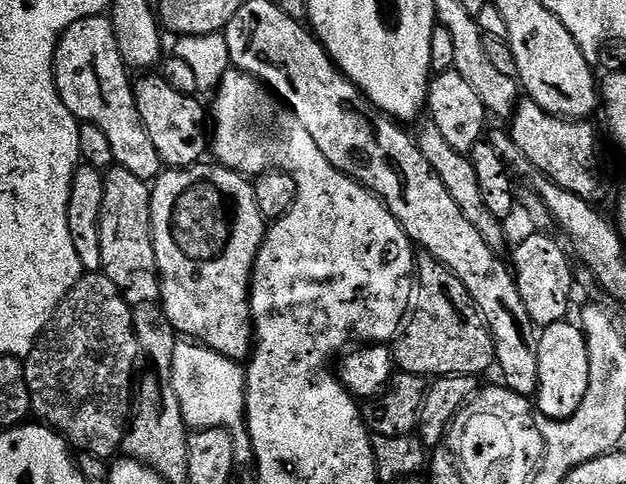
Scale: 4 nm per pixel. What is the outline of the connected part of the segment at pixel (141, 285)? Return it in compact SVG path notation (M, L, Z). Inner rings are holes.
M111 166L103 172L105 198L101 202L101 272L117 286L121 298L129 302L155 302L160 299L159 267L155 261L155 247L151 237L151 189L146 180L129 174L129 170Z

